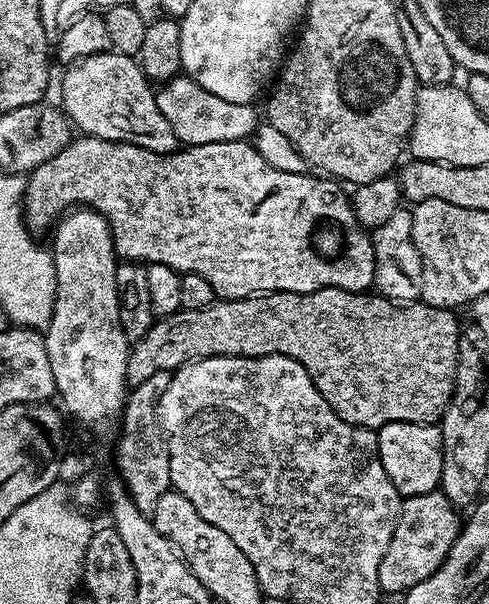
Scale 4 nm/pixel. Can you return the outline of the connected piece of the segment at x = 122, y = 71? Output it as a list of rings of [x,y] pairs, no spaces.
[[[95,54],[67,67],[60,82],[59,105],[81,135],[111,142],[134,144],[155,154],[174,154],[178,143],[170,120],[162,116],[156,103],[153,83],[130,54]]]

